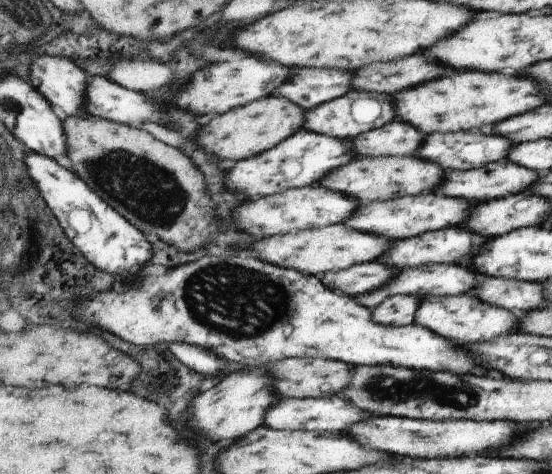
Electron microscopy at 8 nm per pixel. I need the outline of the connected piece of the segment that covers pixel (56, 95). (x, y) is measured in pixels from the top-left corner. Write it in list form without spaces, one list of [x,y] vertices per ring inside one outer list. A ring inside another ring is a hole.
[[[49,54],[32,58],[28,62],[27,78],[48,104],[60,108],[66,118],[88,116],[83,110],[87,77],[69,58]]]

